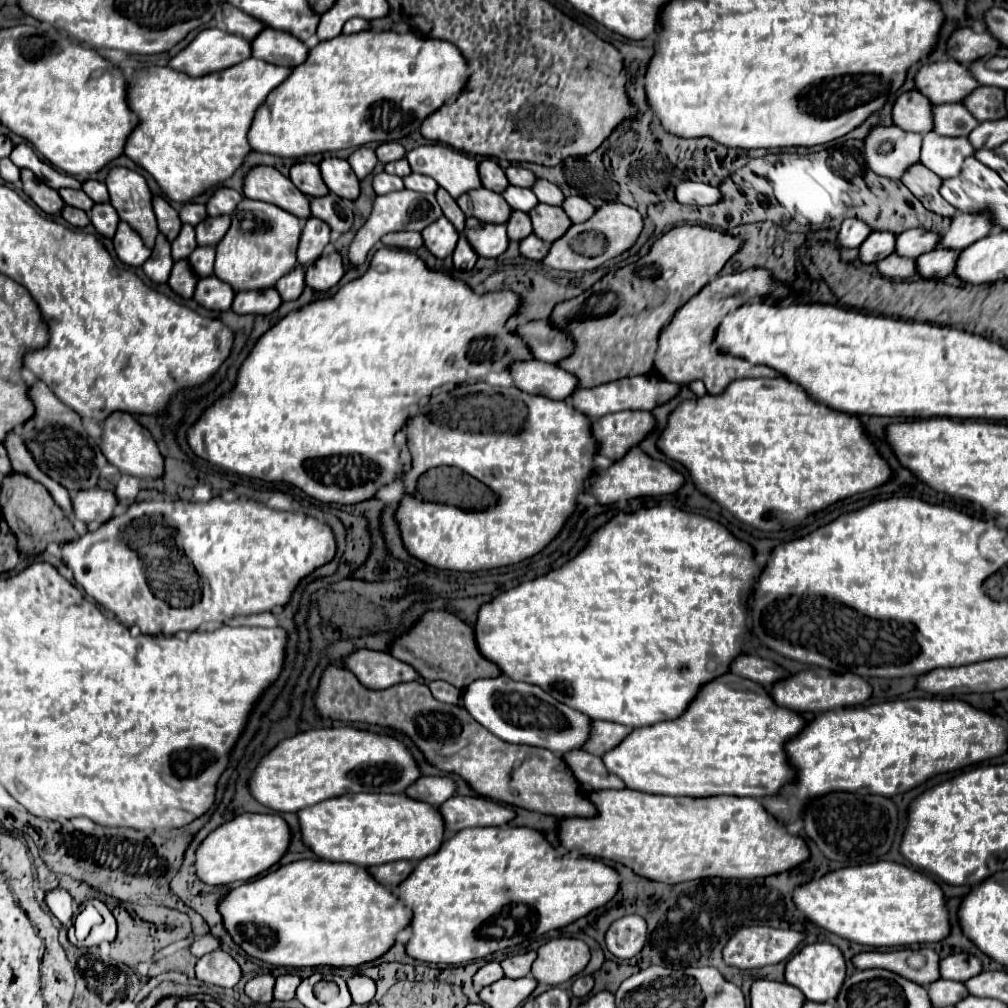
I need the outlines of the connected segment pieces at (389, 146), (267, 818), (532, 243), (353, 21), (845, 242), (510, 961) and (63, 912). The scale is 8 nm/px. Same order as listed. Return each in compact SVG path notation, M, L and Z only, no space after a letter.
M384 142L376 148L376 156L382 164L388 164L388 162L394 162L394 160L400 160L404 158L406 150L398 144L398 142Z
M240 814L216 828L200 844L196 854L196 876L206 884L248 882L282 860L292 842L288 822L278 814Z
M530 234L526 240L520 242L520 252L522 252L522 256L526 256L526 258L530 258L530 260L540 262L540 260L544 260L544 256L546 256L546 242L540 240L538 236Z
M350 18L346 24L344 24L342 33L354 34L354 32L362 32L362 30L370 30L370 20L362 20L362 18Z
M848 218L842 222L838 232L838 244L844 248L858 248L866 236L870 236L870 226L858 218Z
M528 952L528 954L522 954L522 956L506 958L500 964L502 964L504 974L508 978L524 978L526 974L530 974L530 968L532 968L534 960L536 960L536 952Z
M52 888L52 890L46 892L44 902L50 908L50 912L64 926L68 926L72 922L72 916L74 916L74 900L72 900L72 896L70 896L68 890L64 890L64 888Z

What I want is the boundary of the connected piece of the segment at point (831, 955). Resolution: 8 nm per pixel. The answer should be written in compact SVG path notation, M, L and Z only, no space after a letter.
M808 944L786 964L786 982L800 988L812 1002L834 1002L846 978L846 960L838 946L832 944Z

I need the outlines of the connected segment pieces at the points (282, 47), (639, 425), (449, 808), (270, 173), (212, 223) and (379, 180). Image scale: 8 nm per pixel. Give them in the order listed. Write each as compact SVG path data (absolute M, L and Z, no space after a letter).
M266 28L252 40L252 56L276 66L296 68L306 60L310 48L290 32Z
M624 410L600 418L600 422L592 426L592 434L602 454L594 457L597 468L607 470L612 465L612 460L620 460L622 456L626 456L628 448L638 446L650 432L654 432L654 428L656 418L652 416L652 412Z
M452 796L440 806L440 812L444 816L446 836L472 826L502 826L516 818L512 808L482 796Z
M258 166L246 176L244 196L260 202L270 202L302 220L312 216L308 198L272 166Z
M230 216L206 218L196 226L196 242L198 246L216 246L230 228Z
M380 172L380 174L374 176L374 192L378 196L380 194L386 194L386 192L394 192L394 190L404 190L402 178L392 176L392 174L386 174L386 172Z

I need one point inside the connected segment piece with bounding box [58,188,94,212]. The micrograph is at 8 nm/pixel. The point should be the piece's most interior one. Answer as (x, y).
(77, 198)

